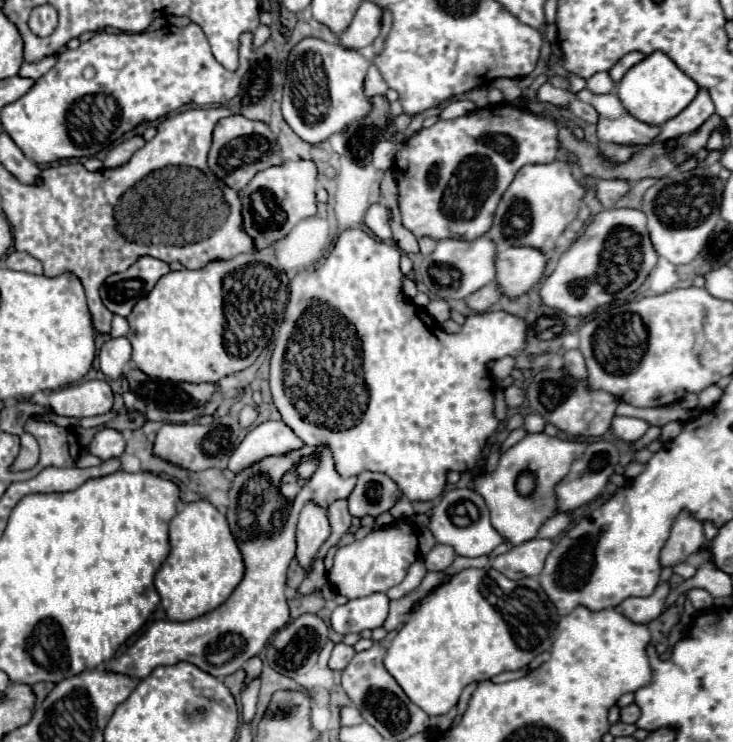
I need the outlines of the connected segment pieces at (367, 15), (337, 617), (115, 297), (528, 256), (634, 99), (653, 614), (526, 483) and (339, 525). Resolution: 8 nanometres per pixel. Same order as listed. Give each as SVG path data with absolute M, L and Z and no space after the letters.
M363 1L357 9L349 29L339 35L339 41L343 47L349 49L361 49L375 41L375 37L381 31L381 7L373 1Z
M371 593L367 597L351 599L345 605L333 609L331 625L337 633L361 633L363 629L375 629L385 623L389 613L389 597L385 593Z
M139 257L125 273L115 273L101 285L101 299L111 313L127 317L137 303L145 297L155 283L169 273L169 265L155 257Z
M513 245L497 253L497 279L503 295L519 297L527 293L541 277L547 265L547 255L535 247Z
M661 51L647 55L641 63L631 67L617 85L617 95L619 95L621 103L625 105L625 109L635 119L639 119L647 125L663 125L665 121L679 115L695 99L697 91L699 91L697 83L687 73L683 73L671 61L671 57L667 57Z
M659 583L657 589L649 597L629 597L629 599L625 599L621 603L621 609L631 621L649 623L649 621L653 621L661 615L669 591L671 591L671 583Z
M521 471L517 481L515 481L515 489L519 495L531 495L535 491L535 477L531 471Z
M337 499L329 505L329 521L331 521L333 533L337 533L337 537L347 533L349 525L351 525L351 515L347 511L347 499Z

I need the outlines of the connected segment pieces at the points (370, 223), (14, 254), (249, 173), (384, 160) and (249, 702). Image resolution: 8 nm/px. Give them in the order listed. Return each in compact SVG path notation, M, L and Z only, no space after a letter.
M375 203L369 207L365 215L365 225L385 243L391 241L391 227L389 227L389 215L387 207L383 203Z
M11 251L5 259L5 265L9 269L17 269L17 271L27 271L27 273L35 273L41 275L43 267L41 261L37 261L35 257L31 257L29 253L19 253L19 251Z
M229 115L215 125L213 145L209 151L209 167L235 191L241 191L257 171L267 169L269 165L279 165L281 161L283 157L275 133L265 123L249 121L243 115Z
M379 141L373 149L373 165L381 171L389 169L393 165L393 155L399 149L399 143L391 143L391 141Z
M255 679L243 693L241 693L241 705L243 705L243 721L249 723L255 717L255 703L259 693L259 679Z

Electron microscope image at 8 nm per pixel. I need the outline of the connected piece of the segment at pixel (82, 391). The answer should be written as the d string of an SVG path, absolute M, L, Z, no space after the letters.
M93 379L51 391L47 405L49 409L53 409L55 415L95 417L109 413L113 407L113 399L115 395L109 381Z

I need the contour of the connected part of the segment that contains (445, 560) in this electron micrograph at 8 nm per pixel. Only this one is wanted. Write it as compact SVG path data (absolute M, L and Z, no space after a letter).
M435 545L429 555L425 557L425 567L427 571L441 571L449 567L455 559L455 551L451 545Z

